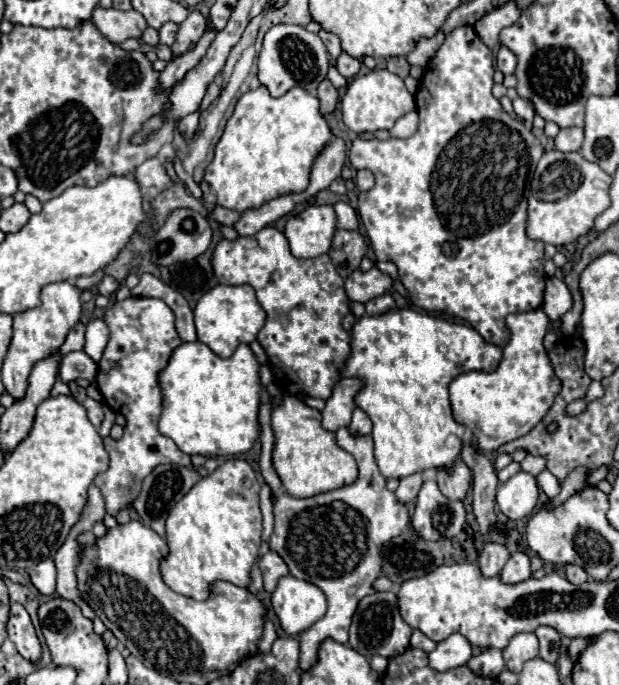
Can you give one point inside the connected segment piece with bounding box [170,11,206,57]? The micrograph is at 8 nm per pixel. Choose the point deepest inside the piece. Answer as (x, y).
(193, 28)

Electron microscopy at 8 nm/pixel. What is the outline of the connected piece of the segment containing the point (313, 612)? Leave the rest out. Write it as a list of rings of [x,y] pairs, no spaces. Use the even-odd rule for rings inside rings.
[[[286,575],[272,593],[272,607],[282,623],[282,629],[288,635],[298,635],[324,617],[326,597],[316,585]]]

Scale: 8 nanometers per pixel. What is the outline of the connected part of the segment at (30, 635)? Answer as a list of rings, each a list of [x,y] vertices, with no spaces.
[[[18,603],[10,605],[10,619],[6,629],[8,629],[8,639],[16,645],[18,653],[36,665],[42,657],[42,649],[40,649],[40,641],[36,637],[34,625],[30,621],[30,615],[22,605]]]

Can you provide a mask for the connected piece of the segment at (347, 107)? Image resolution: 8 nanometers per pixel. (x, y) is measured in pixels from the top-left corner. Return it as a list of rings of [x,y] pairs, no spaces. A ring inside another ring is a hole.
[[[374,69],[362,77],[354,77],[346,89],[346,95],[342,99],[342,113],[344,113],[344,123],[348,129],[354,133],[364,133],[364,131],[378,131],[378,129],[392,129],[392,125],[406,113],[414,111],[414,95],[408,93],[404,87],[404,81],[390,73],[388,69]]]

